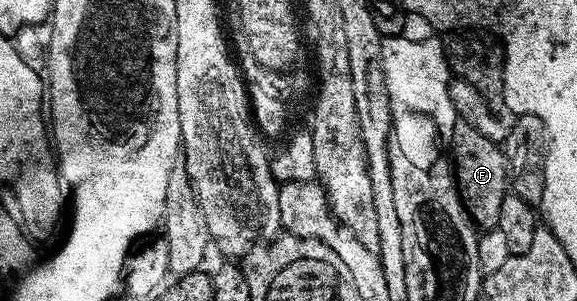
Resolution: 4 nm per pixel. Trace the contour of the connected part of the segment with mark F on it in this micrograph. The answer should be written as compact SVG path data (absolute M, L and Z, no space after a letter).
M458 119L449 143L451 143L451 164L456 188L459 190L463 207L472 223L483 230L498 227L501 207L505 197L509 195L510 168L507 164L506 151L496 140L486 138L469 122Z

